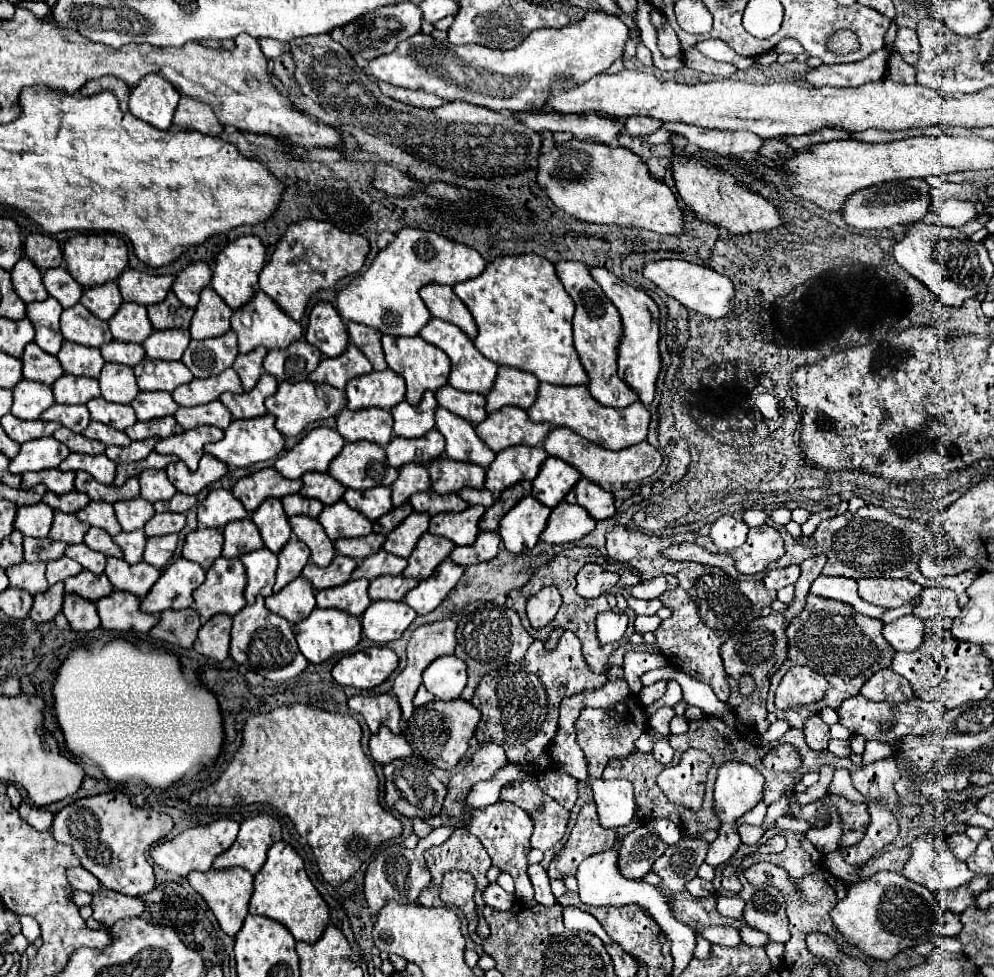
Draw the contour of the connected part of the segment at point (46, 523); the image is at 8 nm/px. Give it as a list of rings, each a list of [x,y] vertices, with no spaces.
[[[44,503],[18,507],[14,527],[26,537],[46,537],[52,525],[52,509]]]

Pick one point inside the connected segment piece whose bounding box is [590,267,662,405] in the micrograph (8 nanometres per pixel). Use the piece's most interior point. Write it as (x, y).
(639, 362)

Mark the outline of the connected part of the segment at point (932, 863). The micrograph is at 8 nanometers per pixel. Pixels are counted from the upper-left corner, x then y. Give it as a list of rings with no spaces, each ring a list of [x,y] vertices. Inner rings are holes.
[[[934,831],[914,839],[910,845],[912,857],[904,865],[902,875],[924,885],[932,893],[938,893],[942,889],[956,889],[970,883],[974,873],[968,869],[968,865],[956,859],[950,851],[938,851],[934,839]]]

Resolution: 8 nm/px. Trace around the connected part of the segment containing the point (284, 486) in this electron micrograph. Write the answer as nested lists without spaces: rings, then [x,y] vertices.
[[[260,469],[248,477],[242,477],[232,493],[236,499],[242,501],[244,509],[248,513],[256,511],[268,497],[278,497],[282,499],[284,495],[292,495],[292,493],[298,493],[302,487],[302,481],[296,479],[296,481],[290,481],[290,479],[284,479],[276,469]]]

